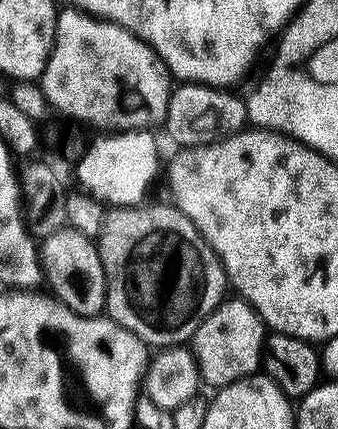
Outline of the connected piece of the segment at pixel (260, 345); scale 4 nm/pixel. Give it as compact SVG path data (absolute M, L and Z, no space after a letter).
M239 296L221 302L190 340L190 349L196 367L200 369L201 379L207 385L209 382L212 388L219 388L257 373L262 366L265 337L265 324L249 302Z

